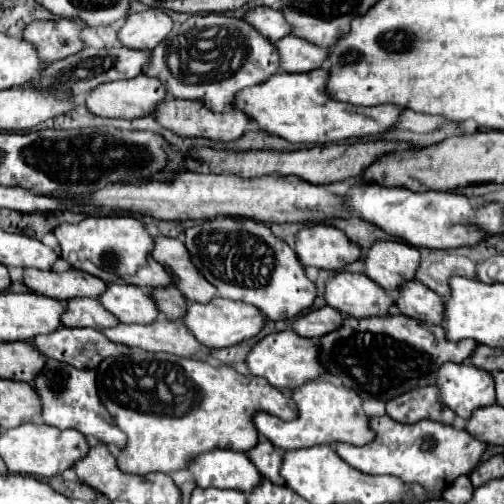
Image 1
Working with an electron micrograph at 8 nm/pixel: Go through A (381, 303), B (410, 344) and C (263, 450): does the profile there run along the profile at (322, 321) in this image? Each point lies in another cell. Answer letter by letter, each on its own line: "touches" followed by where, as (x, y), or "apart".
A: touches (337, 308)
B: touches (333, 329)
C: apart

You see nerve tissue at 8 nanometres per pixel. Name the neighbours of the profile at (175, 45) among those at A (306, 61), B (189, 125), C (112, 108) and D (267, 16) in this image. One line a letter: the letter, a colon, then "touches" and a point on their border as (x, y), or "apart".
A: touches (278, 53)
B: touches (201, 102)
C: touches (159, 80)
D: touches (256, 30)

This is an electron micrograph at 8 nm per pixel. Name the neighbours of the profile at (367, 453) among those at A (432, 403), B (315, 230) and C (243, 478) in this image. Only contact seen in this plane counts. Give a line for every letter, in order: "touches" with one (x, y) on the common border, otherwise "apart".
A: touches (419, 421)
B: apart
C: apart

